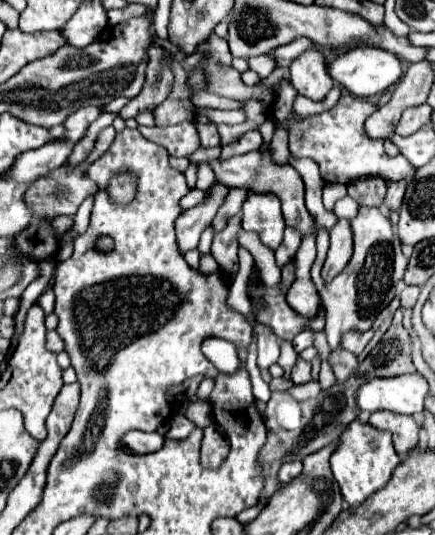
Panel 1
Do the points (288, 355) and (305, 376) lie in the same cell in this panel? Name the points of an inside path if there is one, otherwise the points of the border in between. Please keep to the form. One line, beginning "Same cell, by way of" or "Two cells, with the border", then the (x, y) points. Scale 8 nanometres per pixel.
Two cells, with the border (289, 379), (291, 369), (293, 368), (293, 365), (295, 364), (295, 361), (297, 360), (298, 356)

